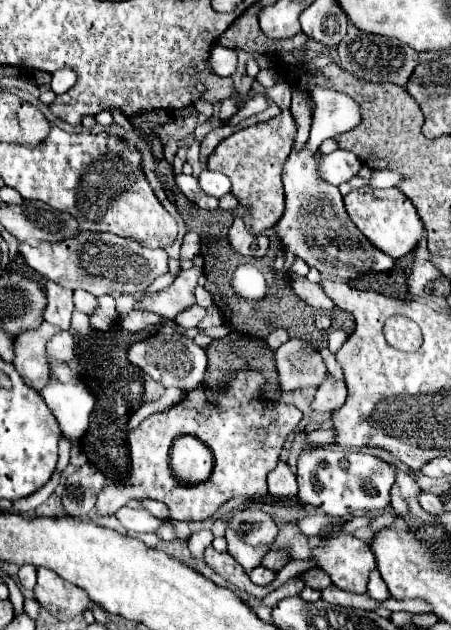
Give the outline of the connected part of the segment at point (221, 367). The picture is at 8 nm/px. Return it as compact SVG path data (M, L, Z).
M232 332L226 338L214 340L206 348L206 354L208 354L208 370L206 370L206 376L204 376L204 384L208 388L220 390L222 384L224 384L224 376L228 372L234 372L234 370L238 372L242 368L250 368L250 370L260 370L268 378L268 382L264 386L264 396L268 396L270 400L278 400L282 396L282 390L280 390L280 384L278 384L278 374L276 374L274 352L268 348L266 340L254 338L254 336L248 336L248 334L240 334L240 332Z

